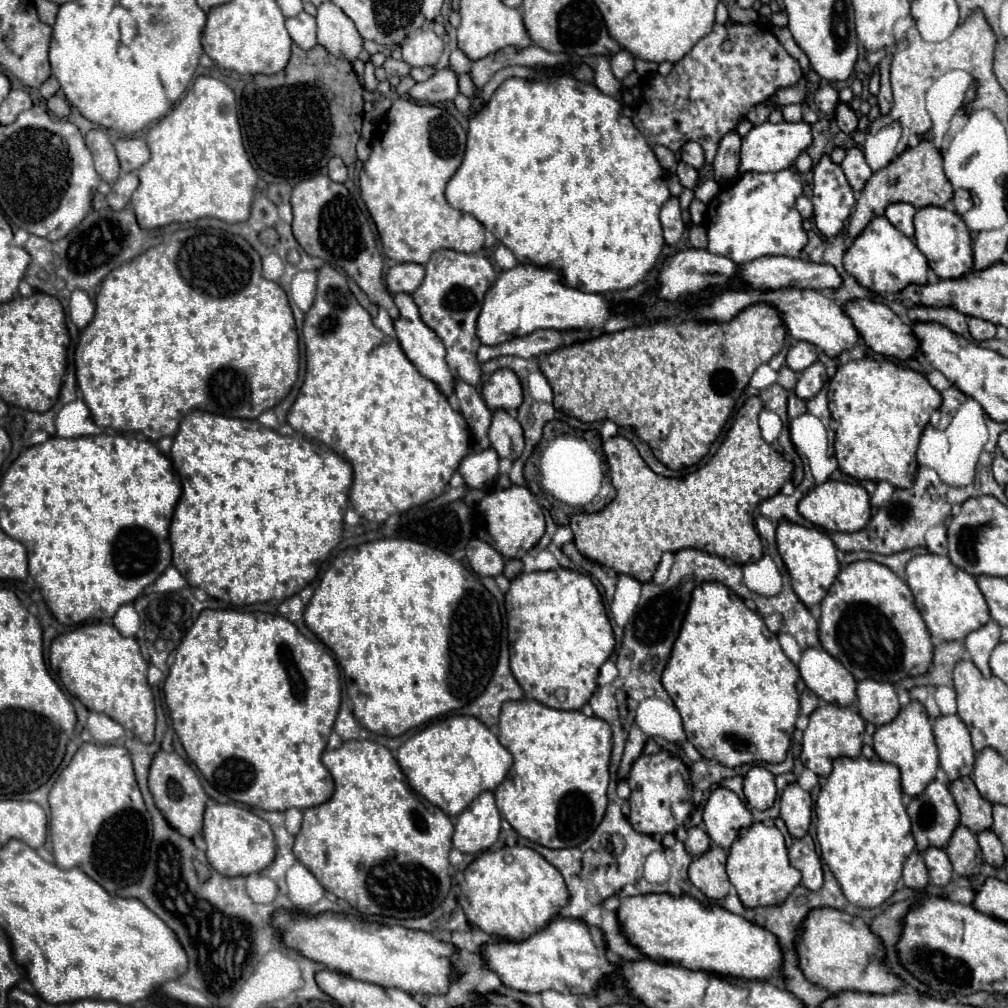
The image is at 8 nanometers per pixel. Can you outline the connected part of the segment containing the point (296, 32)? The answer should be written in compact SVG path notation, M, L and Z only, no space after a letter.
M300 12L294 18L286 18L286 30L288 30L290 38L302 50L310 50L312 46L316 46L316 20L314 20L314 16Z

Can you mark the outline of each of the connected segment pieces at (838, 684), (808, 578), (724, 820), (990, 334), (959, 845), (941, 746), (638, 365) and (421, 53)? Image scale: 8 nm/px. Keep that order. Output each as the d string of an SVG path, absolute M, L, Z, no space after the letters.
M806 648L798 664L804 684L828 704L850 706L856 698L854 676L824 648Z
M780 520L778 528L776 528L776 544L778 544L778 552L790 572L794 592L800 596L800 600L808 608L812 608L814 604L820 604L820 600L826 596L828 588L832 586L832 580L840 572L840 564L836 558L836 546L832 544L830 536L818 528L806 528L806 526L794 524L790 520Z
M716 788L704 806L704 824L712 842L728 850L736 840L738 830L752 824L752 816L732 790Z
M968 318L968 326L974 340L990 340L996 336L996 326L992 322L980 318Z
M960 824L952 832L952 838L950 838L950 842L948 842L948 846L944 850L946 850L956 874L960 874L960 876L974 874L974 872L970 872L970 868L976 862L978 850L980 850L978 842L976 842L976 832L968 830L966 826Z
M958 714L938 716L934 720L934 738L940 752L940 766L950 780L968 776L974 766L976 752L972 748L970 732Z
M754 304L734 316L730 322L698 322L692 316L674 320L658 320L648 326L624 328L620 332L602 334L582 344L556 348L540 362L540 372L554 390L554 408L582 422L600 422L610 418L620 428L634 428L648 442L654 456L672 470L694 466L720 434L730 418L736 400L748 386L754 370L766 364L782 350L786 328L776 308Z
M422 30L402 46L402 58L410 66L434 66L442 54L442 38L432 30Z

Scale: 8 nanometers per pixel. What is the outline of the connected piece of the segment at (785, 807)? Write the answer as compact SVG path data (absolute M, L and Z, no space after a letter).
M792 782L784 788L780 796L780 818L786 822L788 832L794 838L800 838L808 832L812 816L812 798L810 792Z

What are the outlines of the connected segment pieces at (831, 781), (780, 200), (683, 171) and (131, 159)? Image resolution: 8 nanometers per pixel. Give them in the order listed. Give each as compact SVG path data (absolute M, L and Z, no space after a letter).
M864 756L836 758L834 770L826 778L826 784L818 794L816 816L818 816L816 830L818 830L818 844L822 850L822 858L836 876L846 900L856 906L874 908L880 906L886 898L890 898L892 892L896 890L896 882L902 876L904 860L916 848L914 836L910 832L910 818L902 804L900 770L894 764L882 760L868 760Z
M792 168L766 174L746 172L730 188L724 186L708 204L704 220L708 252L728 256L738 266L762 256L798 258L808 242L802 228L802 218L796 210L798 196L802 196L802 180Z
M678 162L678 178L680 178L680 184L684 186L684 188L688 188L688 190L694 190L696 186L698 186L698 172L692 168L692 166L688 166L688 164L684 164L684 162Z
M118 138L114 142L122 172L136 172L152 156L144 138Z

